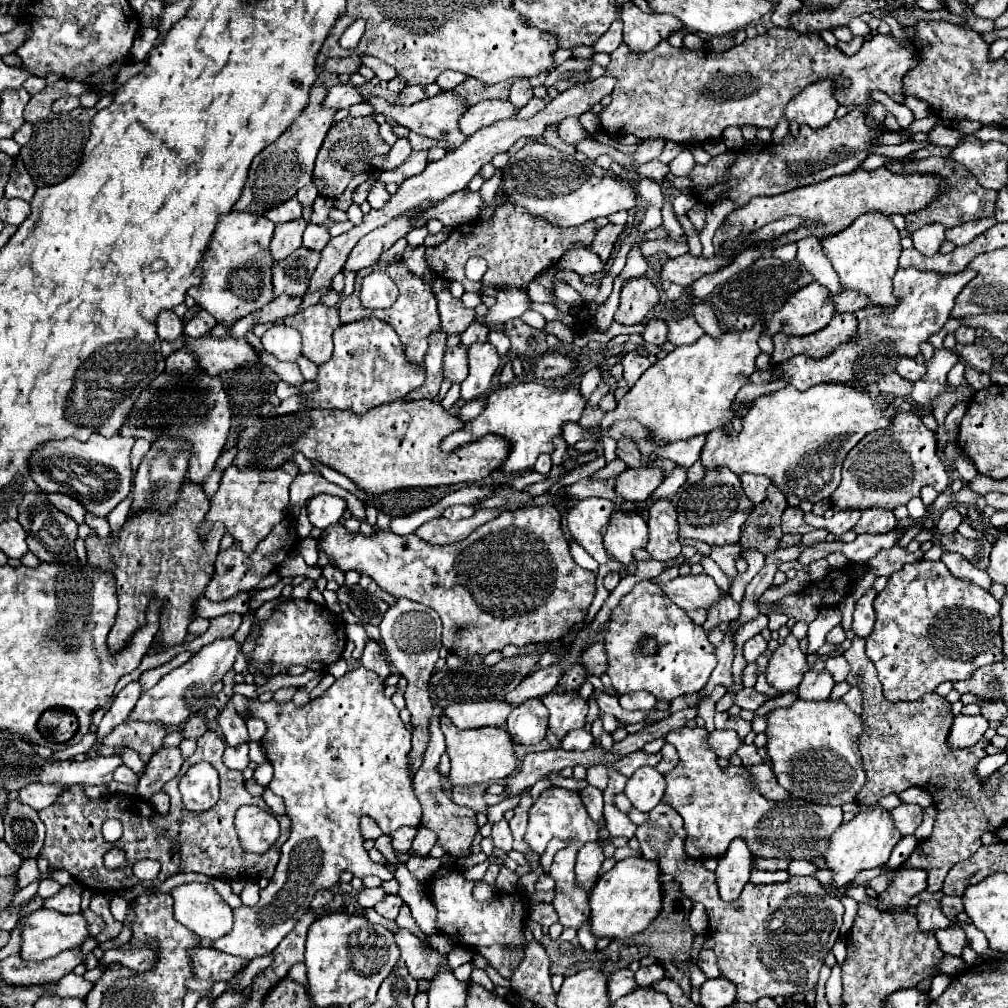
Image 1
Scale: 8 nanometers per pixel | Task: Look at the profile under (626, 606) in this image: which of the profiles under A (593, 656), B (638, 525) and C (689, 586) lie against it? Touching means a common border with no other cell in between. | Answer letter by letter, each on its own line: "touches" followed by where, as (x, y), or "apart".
A: touches (607, 655)
B: apart
C: touches (672, 601)

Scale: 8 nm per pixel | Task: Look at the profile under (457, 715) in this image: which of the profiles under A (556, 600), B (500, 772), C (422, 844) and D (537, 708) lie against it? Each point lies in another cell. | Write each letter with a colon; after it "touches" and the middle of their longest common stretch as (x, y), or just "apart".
A: apart
B: touches (469, 728)
C: apart
D: touches (507, 716)

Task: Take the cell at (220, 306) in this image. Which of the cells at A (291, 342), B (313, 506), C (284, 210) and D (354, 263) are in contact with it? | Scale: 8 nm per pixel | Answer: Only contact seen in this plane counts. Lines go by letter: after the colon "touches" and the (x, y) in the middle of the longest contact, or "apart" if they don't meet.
A: apart
B: apart
C: touches (269, 219)
D: apart

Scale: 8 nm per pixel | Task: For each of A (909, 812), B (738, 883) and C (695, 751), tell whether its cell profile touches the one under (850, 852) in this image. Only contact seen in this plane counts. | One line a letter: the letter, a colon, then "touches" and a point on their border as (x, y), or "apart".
A: touches (895, 825)
B: apart
C: touches (830, 839)

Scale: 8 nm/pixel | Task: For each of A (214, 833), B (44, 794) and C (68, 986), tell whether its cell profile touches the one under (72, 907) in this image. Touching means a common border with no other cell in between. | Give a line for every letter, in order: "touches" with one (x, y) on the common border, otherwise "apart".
A: touches (80, 883)
B: apart
C: apart

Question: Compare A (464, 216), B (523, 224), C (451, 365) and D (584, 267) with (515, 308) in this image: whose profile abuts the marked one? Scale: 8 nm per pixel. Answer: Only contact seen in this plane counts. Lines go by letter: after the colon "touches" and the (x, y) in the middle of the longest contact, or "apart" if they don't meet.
A: apart
B: touches (512, 287)
C: apart
D: apart

